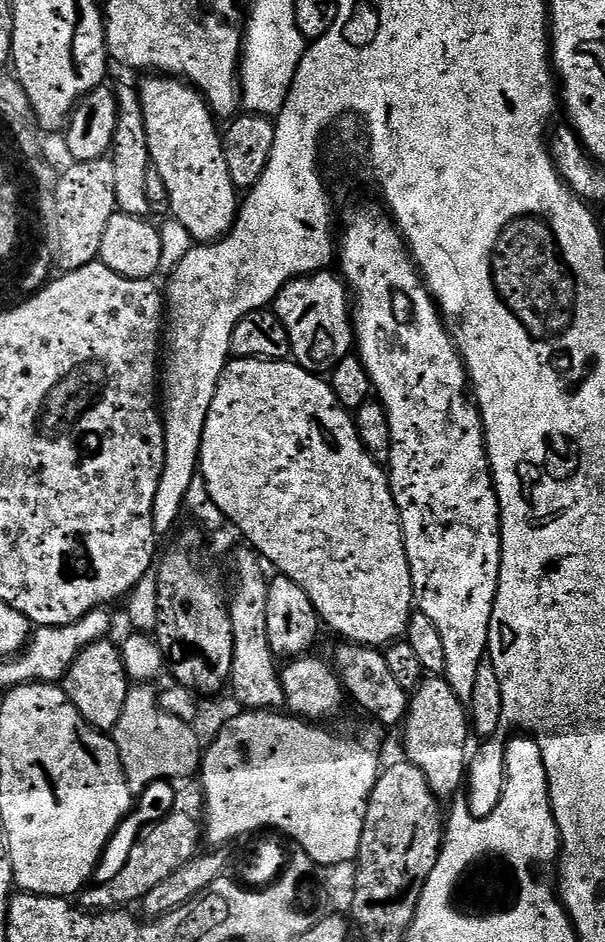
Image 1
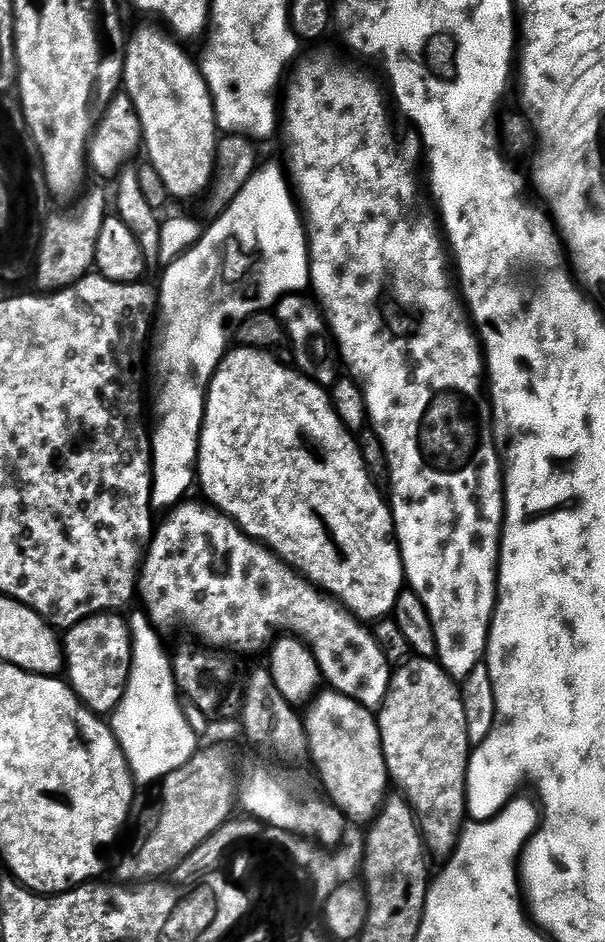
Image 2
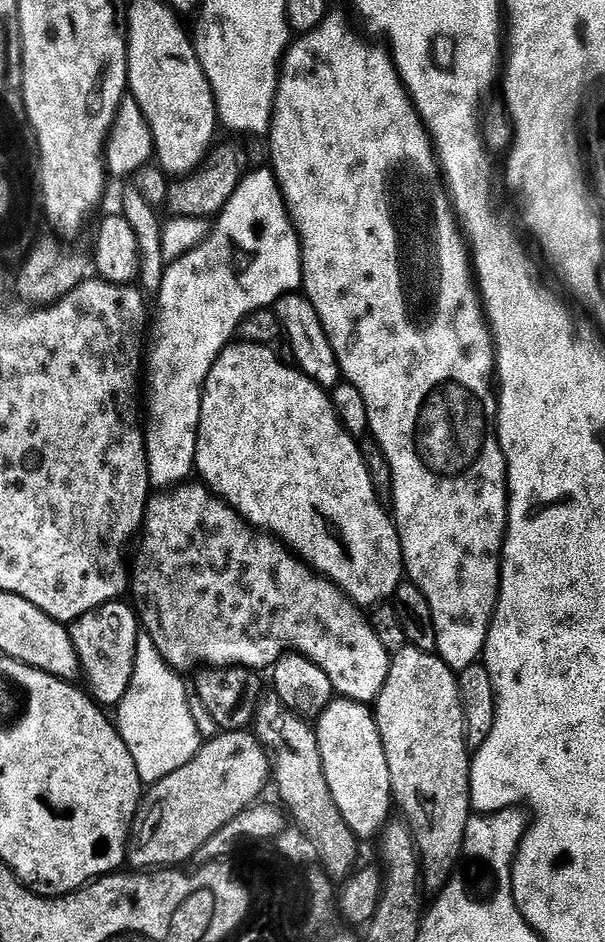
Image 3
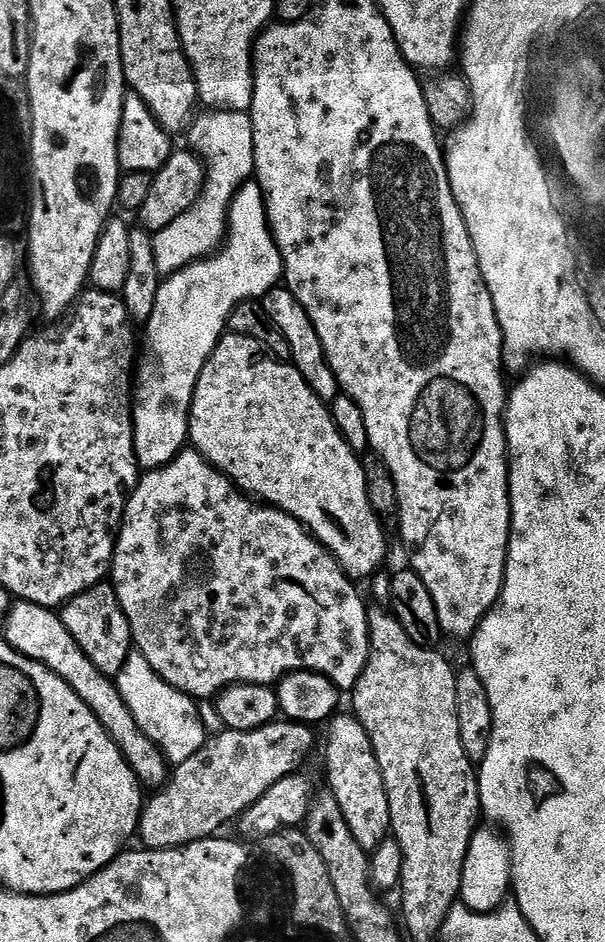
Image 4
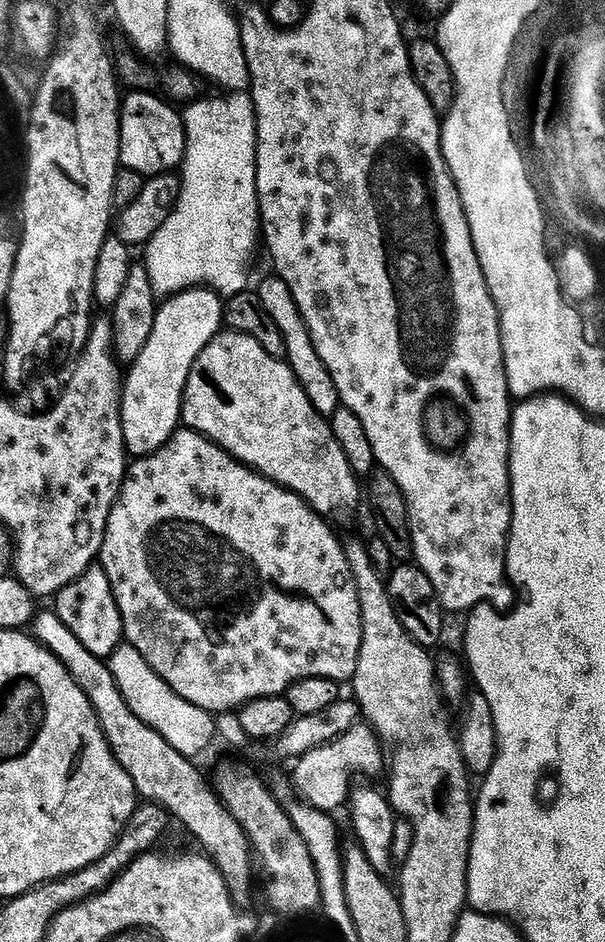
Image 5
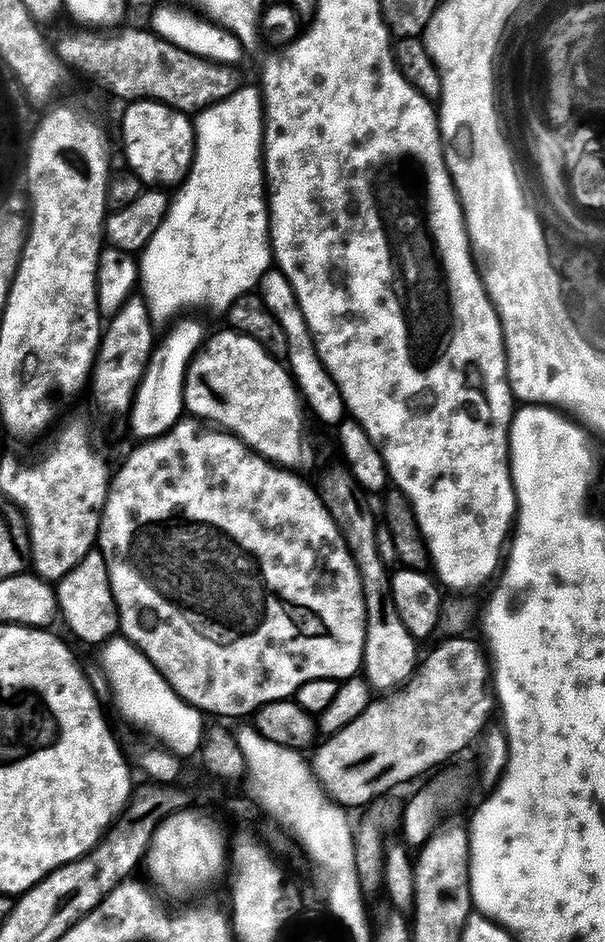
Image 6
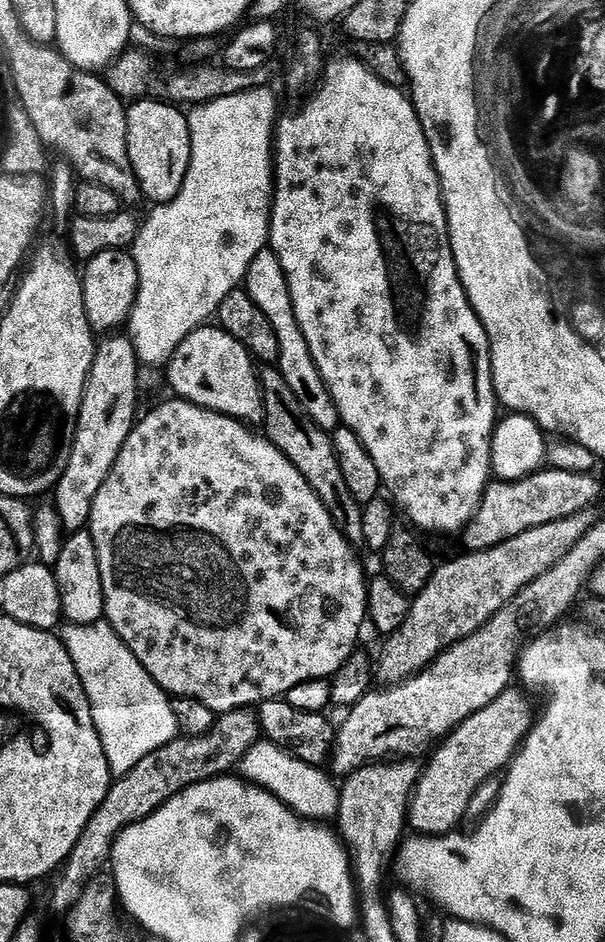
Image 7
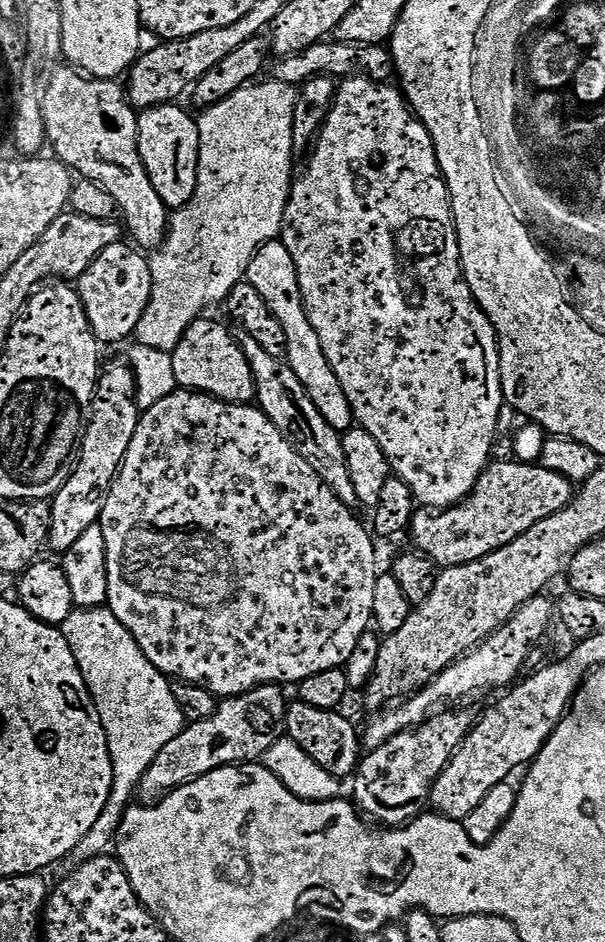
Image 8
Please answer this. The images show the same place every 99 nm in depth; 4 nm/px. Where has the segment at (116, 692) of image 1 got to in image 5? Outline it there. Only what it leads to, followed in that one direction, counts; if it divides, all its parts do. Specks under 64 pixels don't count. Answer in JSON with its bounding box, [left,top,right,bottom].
[54,566,125,658]

